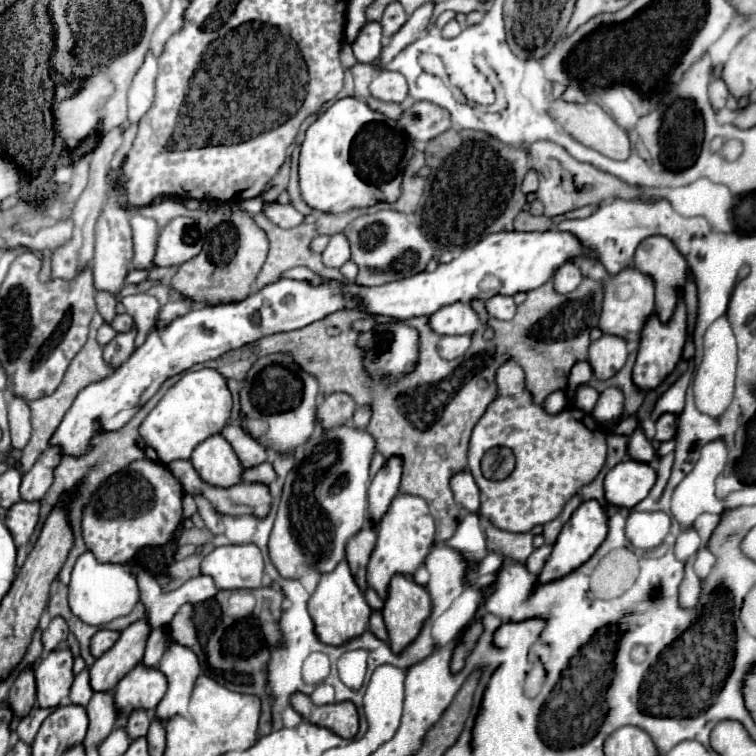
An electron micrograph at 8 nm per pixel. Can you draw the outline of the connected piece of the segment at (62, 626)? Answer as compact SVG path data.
M62 616L54 618L48 628L42 632L42 644L44 644L44 650L46 652L52 652L56 650L58 646L62 646L66 642L66 636L68 636L68 624Z

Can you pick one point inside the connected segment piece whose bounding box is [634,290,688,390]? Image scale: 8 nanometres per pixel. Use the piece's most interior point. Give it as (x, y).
(661, 343)

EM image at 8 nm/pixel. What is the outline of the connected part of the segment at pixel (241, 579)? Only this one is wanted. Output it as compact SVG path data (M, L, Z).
M256 544L220 546L204 556L200 574L212 576L218 590L260 588L264 576L262 554Z

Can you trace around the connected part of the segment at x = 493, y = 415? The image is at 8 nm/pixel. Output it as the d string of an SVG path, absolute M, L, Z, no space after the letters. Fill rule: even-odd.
M508 360L502 368L498 368L496 384L498 384L500 398L496 398L488 406L486 414L480 418L480 422L476 424L476 428L472 432L470 448L468 448L468 470L472 472L478 488L480 488L480 502L482 502L480 514L502 530L530 532L534 526L546 524L546 522L558 518L566 500L570 500L582 486L590 484L596 478L596 474L600 472L600 468L604 466L604 460L606 460L606 430L592 418L592 414L588 414L576 406L574 406L574 410L564 408L560 414L552 416L542 406L534 404L530 394L524 388L524 372L514 360ZM504 428L512 428L512 432L506 434ZM494 446L508 446L508 448L512 448L512 452L516 456L514 472L506 480L500 480L500 482L486 480L480 472L480 460L482 460L484 452Z

